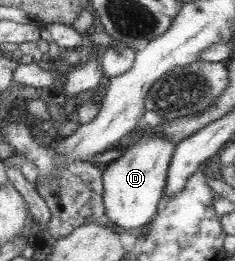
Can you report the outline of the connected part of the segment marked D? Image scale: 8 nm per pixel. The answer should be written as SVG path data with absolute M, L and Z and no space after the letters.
M142 134L122 151L120 157L102 166L104 219L126 230L150 222L150 216L157 212L157 206L162 200L174 143L156 134Z

